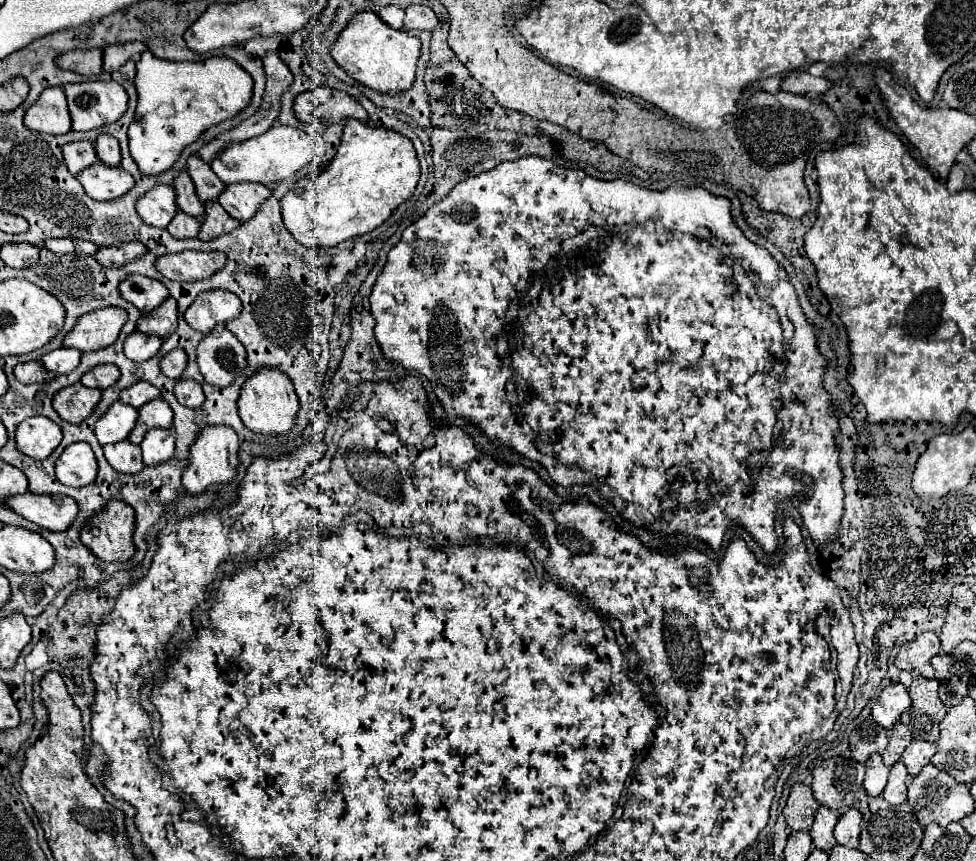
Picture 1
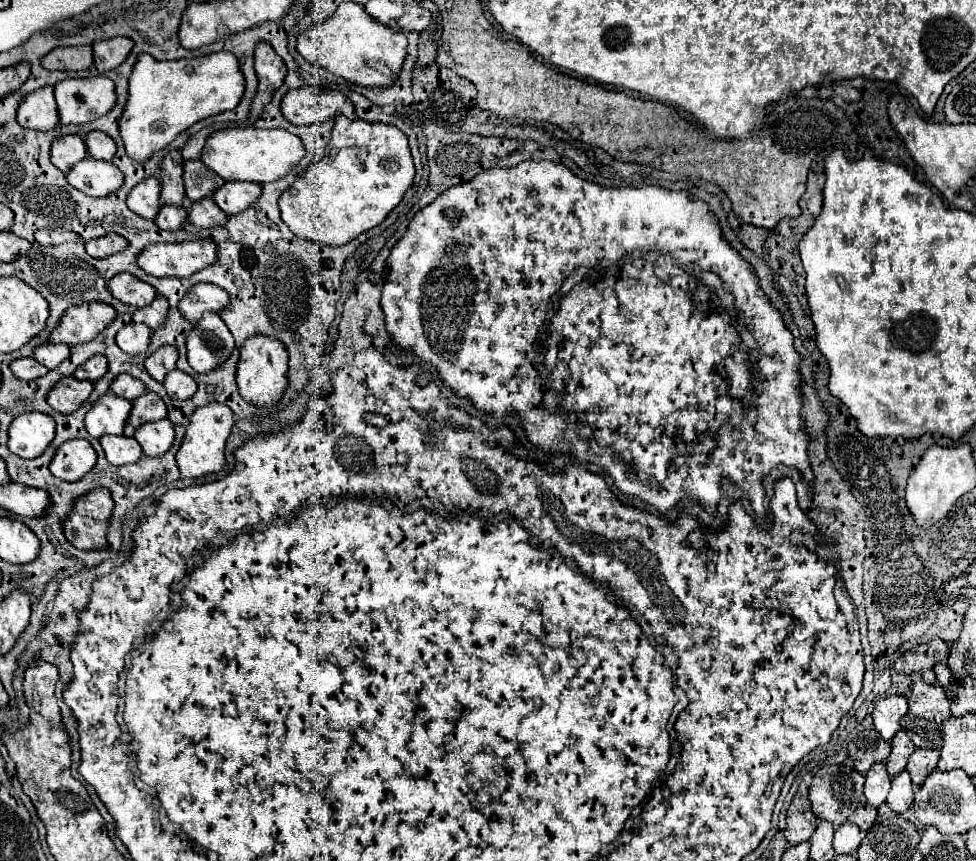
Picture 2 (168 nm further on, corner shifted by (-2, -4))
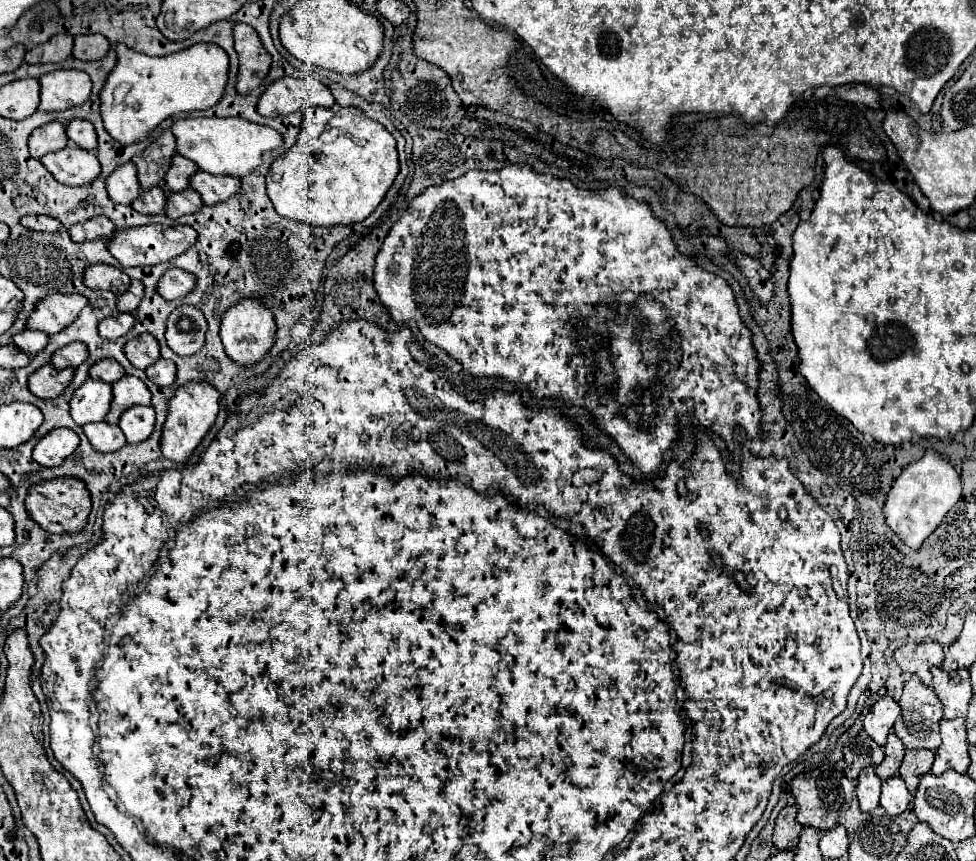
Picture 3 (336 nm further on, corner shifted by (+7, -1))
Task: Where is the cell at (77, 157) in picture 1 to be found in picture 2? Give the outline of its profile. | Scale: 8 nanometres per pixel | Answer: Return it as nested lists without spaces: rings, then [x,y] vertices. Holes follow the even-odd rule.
[[[62,136],[58,140],[54,140],[52,146],[52,164],[58,166],[64,174],[68,174],[68,170],[86,158],[88,150],[86,150],[86,142],[80,136]]]

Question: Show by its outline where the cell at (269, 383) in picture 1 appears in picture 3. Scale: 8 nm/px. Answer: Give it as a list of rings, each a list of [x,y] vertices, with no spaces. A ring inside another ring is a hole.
[[[241,299],[225,315],[221,317],[221,341],[227,351],[227,355],[239,363],[239,365],[253,365],[263,359],[263,355],[271,349],[275,343],[275,317],[273,313],[263,305],[257,303],[257,299]],[[243,359],[255,359],[255,361],[243,361]]]

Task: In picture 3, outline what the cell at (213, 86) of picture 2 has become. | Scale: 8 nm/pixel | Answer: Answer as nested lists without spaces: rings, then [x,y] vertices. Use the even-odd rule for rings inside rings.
[[[121,43],[115,45],[117,65],[101,89],[101,117],[105,131],[119,143],[135,143],[147,137],[161,121],[175,113],[209,109],[221,99],[227,85],[229,57],[213,43],[195,43],[173,55],[141,55]]]

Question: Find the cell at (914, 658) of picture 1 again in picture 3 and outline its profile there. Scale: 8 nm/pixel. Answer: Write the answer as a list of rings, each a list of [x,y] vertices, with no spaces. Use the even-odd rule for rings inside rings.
[[[909,643],[901,645],[895,653],[897,663],[903,671],[915,673],[925,685],[931,685],[931,665],[941,665],[943,647],[939,643]]]

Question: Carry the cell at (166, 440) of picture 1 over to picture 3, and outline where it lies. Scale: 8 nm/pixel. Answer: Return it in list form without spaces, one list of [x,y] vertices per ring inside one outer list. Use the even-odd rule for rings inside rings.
[[[133,405],[119,419],[119,427],[125,433],[127,443],[145,441],[151,435],[153,425],[155,425],[155,411],[151,405]]]

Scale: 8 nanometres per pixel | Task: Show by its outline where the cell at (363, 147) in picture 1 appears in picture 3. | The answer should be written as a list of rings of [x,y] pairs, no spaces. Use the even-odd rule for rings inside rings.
[[[317,107],[315,111],[313,109],[305,111],[297,143],[271,163],[271,169],[267,173],[267,195],[277,213],[287,219],[305,221],[319,227],[337,225],[337,223],[347,225],[363,221],[375,211],[375,207],[383,201],[385,193],[393,185],[397,173],[399,173],[399,159],[397,159],[395,139],[381,123],[369,119],[357,107],[345,107],[345,109]],[[327,133],[335,133],[335,139],[331,139],[329,143],[327,143]]]

